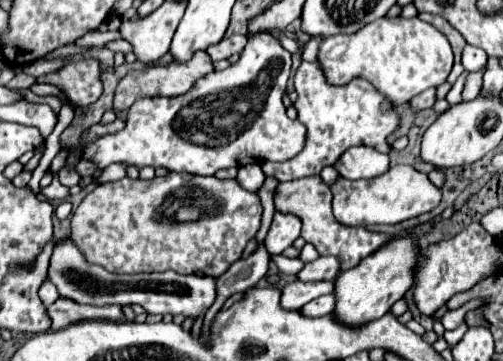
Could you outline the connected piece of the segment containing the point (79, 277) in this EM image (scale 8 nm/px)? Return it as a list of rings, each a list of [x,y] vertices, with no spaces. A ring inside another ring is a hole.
[[[64,239],[54,245],[50,269],[50,283],[56,285],[58,295],[84,305],[142,305],[148,313],[184,313],[186,317],[202,315],[216,299],[216,279],[204,275],[180,275],[176,271],[164,273],[140,273],[140,275],[118,275],[110,273],[100,265],[88,263],[72,239]]]

